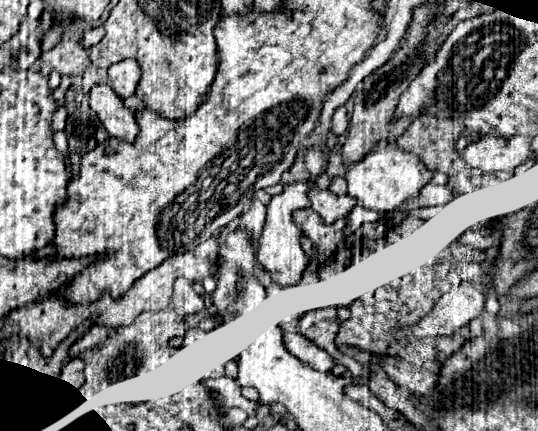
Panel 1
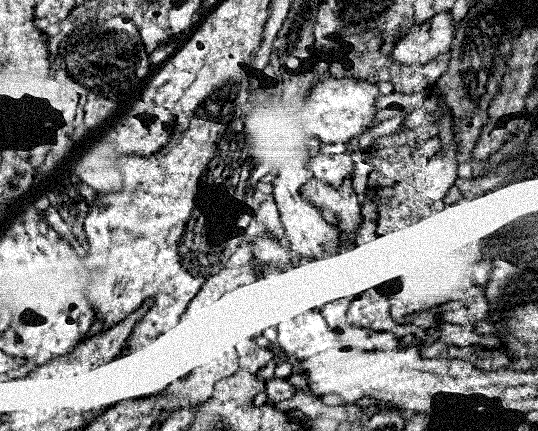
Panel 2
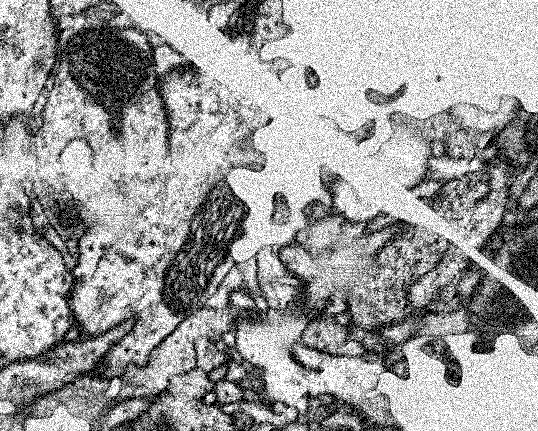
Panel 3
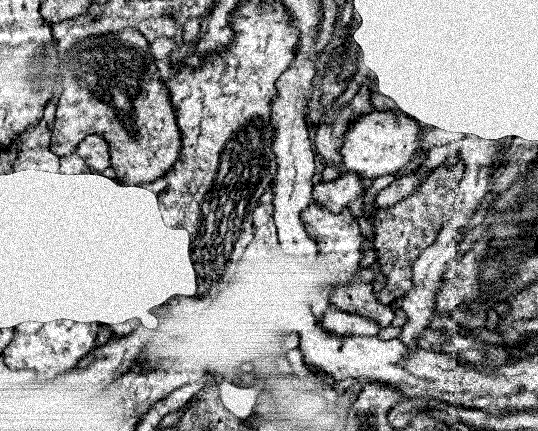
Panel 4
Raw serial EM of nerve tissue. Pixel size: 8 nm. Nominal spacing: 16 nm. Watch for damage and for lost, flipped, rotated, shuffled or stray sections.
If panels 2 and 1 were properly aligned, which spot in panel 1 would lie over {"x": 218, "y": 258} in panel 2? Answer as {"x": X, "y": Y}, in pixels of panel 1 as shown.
{"x": 189, "y": 239}

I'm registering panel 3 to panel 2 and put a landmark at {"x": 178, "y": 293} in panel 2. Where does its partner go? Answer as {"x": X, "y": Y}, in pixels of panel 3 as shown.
{"x": 156, "y": 326}

